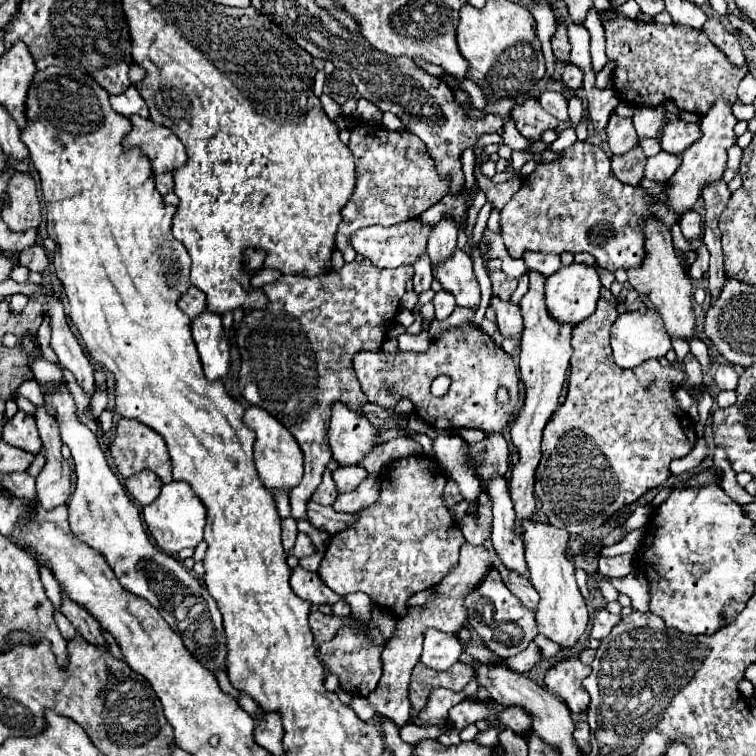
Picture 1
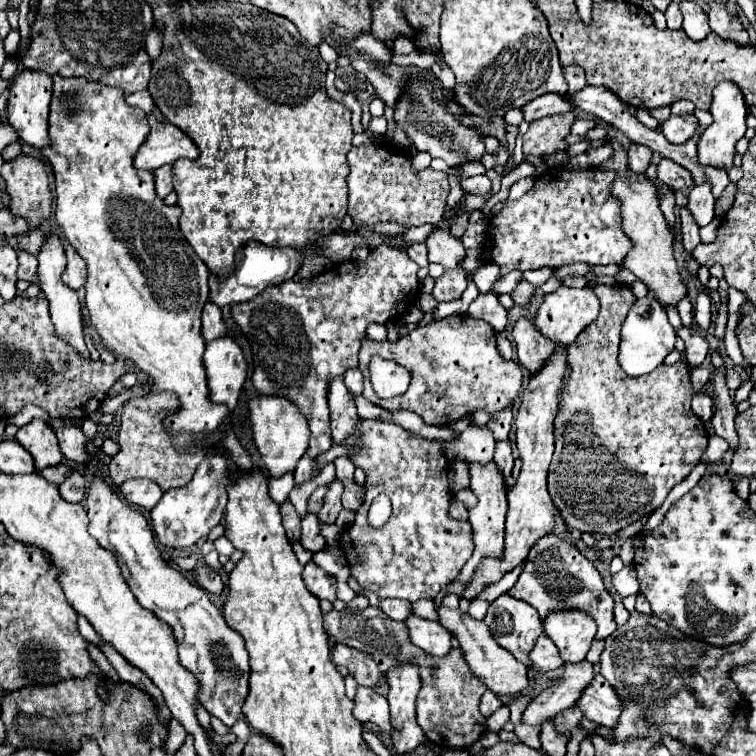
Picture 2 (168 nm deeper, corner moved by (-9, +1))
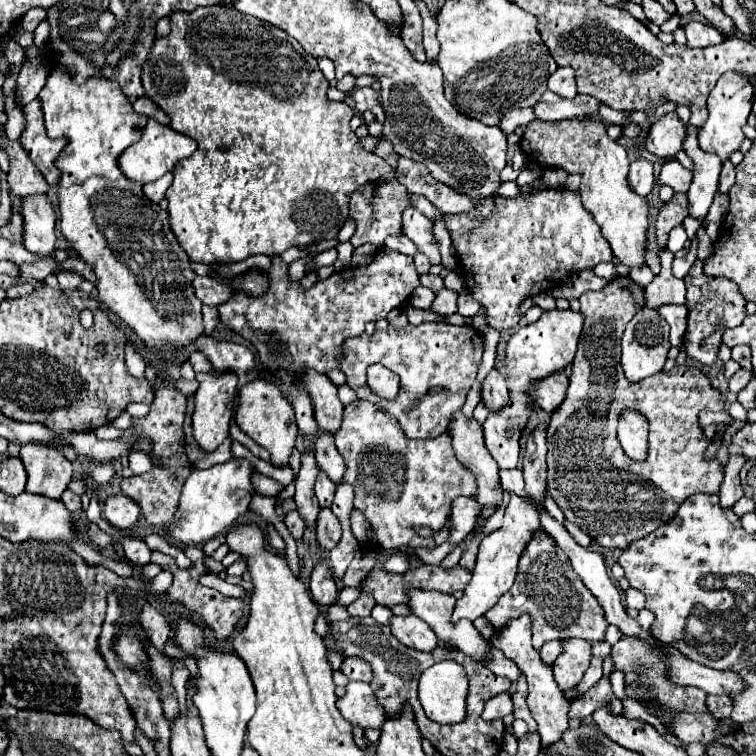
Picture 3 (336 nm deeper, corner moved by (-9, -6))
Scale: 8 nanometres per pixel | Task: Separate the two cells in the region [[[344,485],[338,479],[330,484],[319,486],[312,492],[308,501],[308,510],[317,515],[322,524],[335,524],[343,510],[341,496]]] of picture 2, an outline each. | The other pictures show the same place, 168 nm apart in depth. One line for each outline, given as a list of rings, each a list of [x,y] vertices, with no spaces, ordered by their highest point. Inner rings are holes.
[[[334,479],[328,485],[326,497],[324,497],[322,508],[320,508],[317,518],[322,524],[335,524],[343,510],[341,496],[344,491],[344,485],[338,479]]]
[[[328,485],[319,486],[314,489],[312,492],[309,501],[308,501],[308,510],[311,513],[318,514],[320,508],[322,508],[324,497],[326,497],[326,493],[328,491]]]

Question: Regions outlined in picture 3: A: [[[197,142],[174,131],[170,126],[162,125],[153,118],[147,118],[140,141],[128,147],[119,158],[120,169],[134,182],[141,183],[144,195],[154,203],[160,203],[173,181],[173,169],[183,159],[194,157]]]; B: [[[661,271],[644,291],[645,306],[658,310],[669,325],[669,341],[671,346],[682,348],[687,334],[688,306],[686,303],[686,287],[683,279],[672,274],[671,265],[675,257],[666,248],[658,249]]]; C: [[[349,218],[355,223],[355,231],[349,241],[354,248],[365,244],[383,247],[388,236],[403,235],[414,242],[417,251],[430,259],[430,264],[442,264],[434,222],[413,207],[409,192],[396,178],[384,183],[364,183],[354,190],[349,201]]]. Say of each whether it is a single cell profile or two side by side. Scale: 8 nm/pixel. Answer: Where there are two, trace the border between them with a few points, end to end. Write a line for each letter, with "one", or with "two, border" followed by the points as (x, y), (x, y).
A: two, border (172, 172), (167, 171), (162, 176), (142, 185)
B: two, border (686, 306), (665, 303), (656, 309)
C: two, border (412, 206), (409, 206), (402, 214), (402, 231), (404, 235)

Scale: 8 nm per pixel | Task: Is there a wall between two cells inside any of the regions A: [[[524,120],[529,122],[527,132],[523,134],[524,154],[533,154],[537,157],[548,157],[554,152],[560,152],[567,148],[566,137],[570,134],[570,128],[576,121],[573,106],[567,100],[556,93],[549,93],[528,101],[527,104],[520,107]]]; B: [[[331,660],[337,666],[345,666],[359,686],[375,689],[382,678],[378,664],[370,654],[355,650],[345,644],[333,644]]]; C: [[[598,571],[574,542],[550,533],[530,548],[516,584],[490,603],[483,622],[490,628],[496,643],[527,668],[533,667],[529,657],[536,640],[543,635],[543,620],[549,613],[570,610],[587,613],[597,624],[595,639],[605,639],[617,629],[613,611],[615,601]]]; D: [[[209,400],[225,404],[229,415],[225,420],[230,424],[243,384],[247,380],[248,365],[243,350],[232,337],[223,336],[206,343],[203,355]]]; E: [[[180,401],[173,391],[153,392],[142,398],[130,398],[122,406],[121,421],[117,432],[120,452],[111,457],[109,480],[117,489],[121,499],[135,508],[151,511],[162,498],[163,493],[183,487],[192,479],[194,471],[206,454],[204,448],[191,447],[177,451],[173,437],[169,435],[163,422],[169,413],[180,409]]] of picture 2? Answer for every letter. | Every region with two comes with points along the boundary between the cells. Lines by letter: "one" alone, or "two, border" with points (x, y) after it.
A: two, border (572, 109), (547, 115), (529, 123)
B: one
C: two, border (507, 593), (529, 603), (542, 621)
D: one
E: two, border (116, 488), (126, 479), (145, 477), (151, 479), (163, 492)

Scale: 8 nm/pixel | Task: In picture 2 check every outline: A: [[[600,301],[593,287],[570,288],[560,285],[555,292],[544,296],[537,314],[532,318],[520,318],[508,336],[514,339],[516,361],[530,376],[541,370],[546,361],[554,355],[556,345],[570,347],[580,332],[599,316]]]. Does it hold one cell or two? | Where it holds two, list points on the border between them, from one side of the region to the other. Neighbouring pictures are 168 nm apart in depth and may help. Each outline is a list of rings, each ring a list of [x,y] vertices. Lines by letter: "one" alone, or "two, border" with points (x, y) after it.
A: two, border (532, 318), (533, 325), (555, 345)

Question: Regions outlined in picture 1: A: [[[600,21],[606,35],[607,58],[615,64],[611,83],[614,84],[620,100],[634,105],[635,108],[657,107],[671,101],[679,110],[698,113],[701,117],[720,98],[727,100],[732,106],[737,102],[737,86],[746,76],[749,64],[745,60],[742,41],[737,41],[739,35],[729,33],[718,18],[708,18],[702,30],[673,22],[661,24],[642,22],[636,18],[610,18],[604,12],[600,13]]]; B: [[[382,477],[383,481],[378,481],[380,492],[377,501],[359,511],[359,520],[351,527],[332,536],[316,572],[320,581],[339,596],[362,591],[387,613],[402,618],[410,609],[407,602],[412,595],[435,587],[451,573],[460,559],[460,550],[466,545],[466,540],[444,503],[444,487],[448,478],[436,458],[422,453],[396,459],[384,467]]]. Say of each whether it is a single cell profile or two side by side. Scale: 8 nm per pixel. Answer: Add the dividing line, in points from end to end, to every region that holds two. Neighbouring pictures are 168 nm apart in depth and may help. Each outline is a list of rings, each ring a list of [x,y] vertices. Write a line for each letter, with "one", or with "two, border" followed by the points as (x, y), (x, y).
A: two, border (702, 29), (705, 36), (733, 64), (740, 67), (746, 64)
B: one

